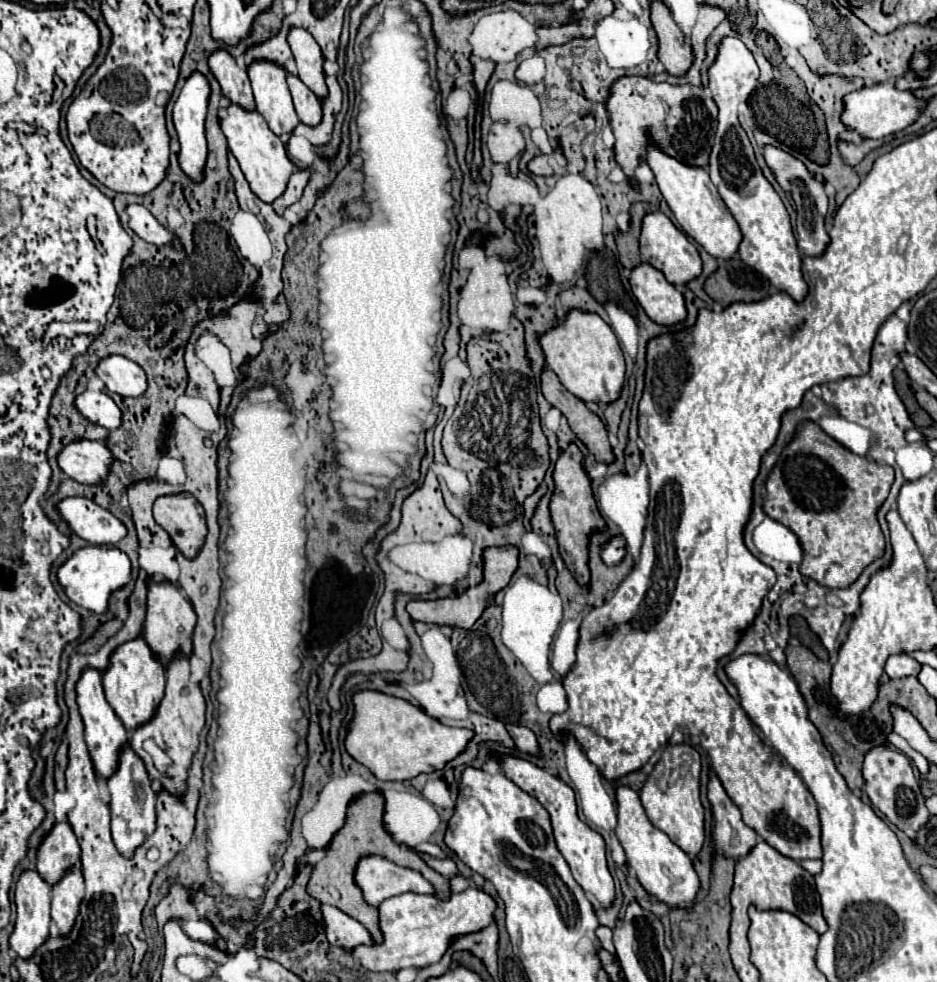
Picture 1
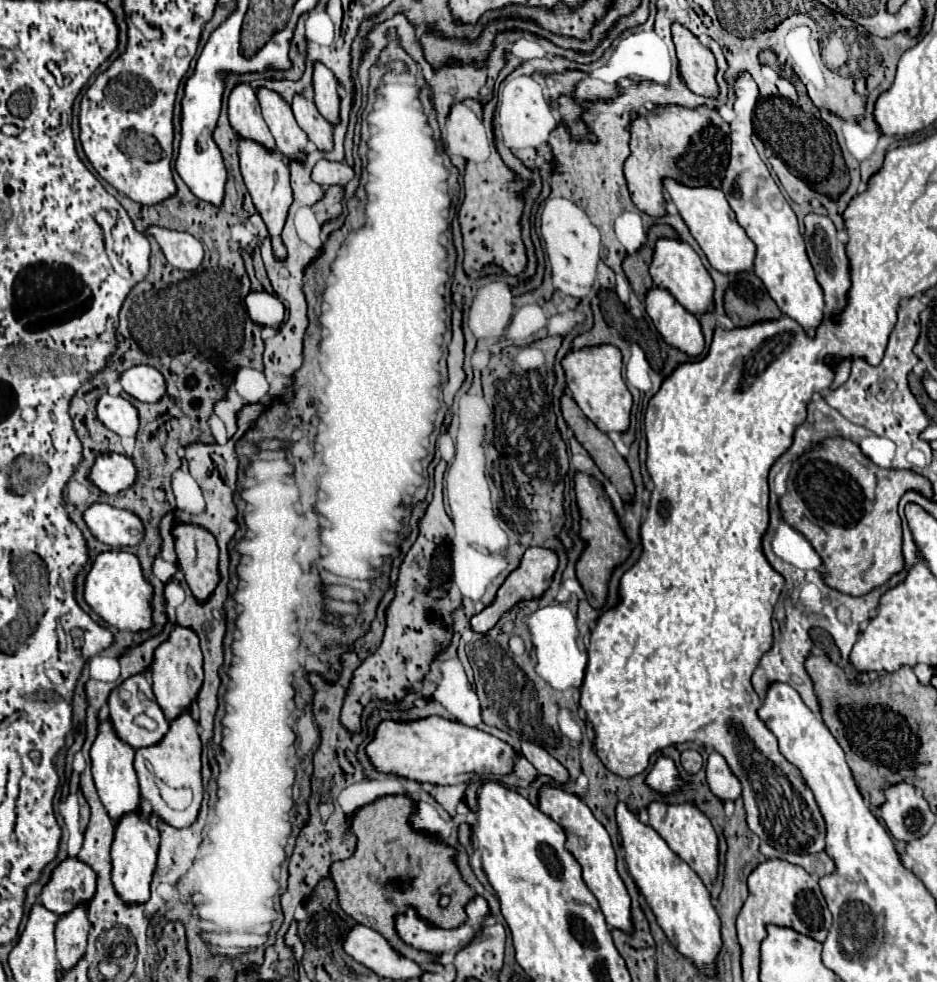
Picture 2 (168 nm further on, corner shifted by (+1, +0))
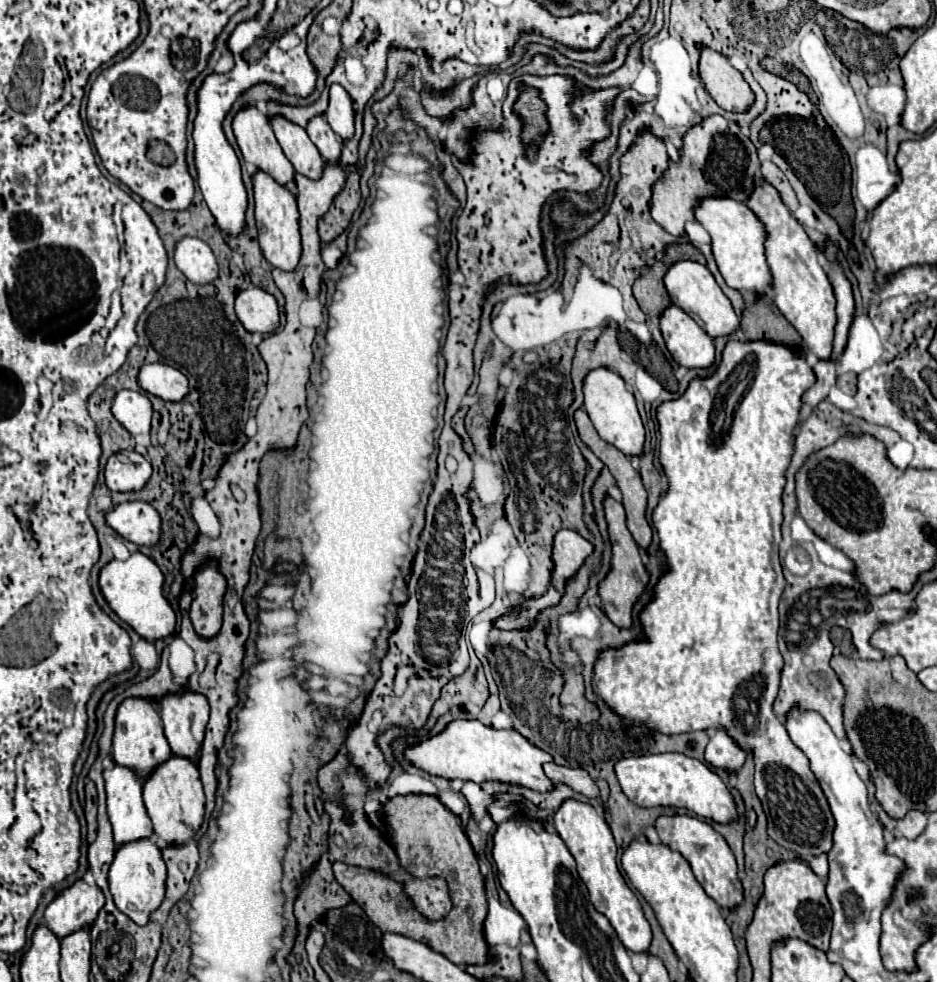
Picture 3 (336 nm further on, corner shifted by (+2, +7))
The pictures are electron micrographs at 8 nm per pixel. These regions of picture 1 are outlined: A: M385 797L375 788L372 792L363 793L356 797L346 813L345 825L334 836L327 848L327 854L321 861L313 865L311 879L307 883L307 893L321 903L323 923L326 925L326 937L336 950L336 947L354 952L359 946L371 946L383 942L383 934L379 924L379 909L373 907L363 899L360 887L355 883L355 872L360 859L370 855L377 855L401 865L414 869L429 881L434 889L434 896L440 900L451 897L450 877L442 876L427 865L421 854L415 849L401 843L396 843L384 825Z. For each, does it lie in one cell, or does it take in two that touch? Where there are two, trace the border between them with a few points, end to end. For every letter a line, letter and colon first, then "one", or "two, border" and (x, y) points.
A: two, border (321, 904), (336, 906), (355, 918), (369, 932), (375, 943)

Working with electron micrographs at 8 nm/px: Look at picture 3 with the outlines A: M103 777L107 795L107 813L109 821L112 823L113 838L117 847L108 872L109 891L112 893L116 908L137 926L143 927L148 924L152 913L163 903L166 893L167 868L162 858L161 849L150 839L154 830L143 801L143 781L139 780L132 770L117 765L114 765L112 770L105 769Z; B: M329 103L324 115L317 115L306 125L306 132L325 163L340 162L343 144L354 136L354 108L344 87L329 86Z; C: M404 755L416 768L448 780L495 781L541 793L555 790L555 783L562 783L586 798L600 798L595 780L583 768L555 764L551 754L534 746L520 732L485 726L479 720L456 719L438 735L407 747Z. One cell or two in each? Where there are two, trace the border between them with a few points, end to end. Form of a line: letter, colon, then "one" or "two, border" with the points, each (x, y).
A: two, border (149, 839), (136, 839), (133, 842), (117, 847)
B: two, border (324, 114), (324, 118), (331, 129), (344, 142)
C: two, border (554, 763), (547, 762), (543, 766), (543, 771), (555, 782)

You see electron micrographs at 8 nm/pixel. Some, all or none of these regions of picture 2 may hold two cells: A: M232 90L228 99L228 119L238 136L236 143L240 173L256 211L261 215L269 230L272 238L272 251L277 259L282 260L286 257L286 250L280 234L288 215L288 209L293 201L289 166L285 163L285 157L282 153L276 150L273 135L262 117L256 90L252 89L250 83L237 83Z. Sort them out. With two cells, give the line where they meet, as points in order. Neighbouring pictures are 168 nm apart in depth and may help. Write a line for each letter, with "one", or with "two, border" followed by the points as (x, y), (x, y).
A: two, border (238, 136), (256, 139), (267, 147), (275, 149)

